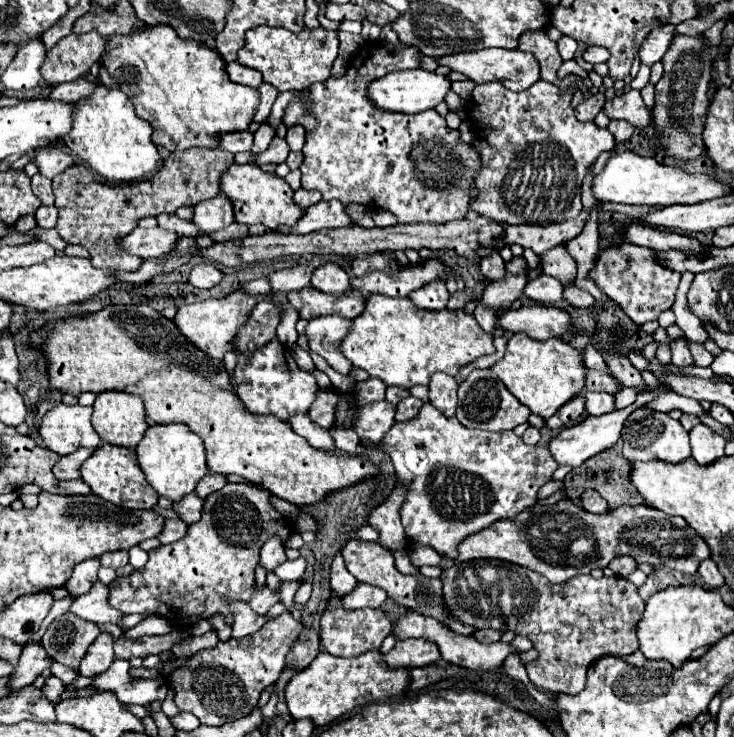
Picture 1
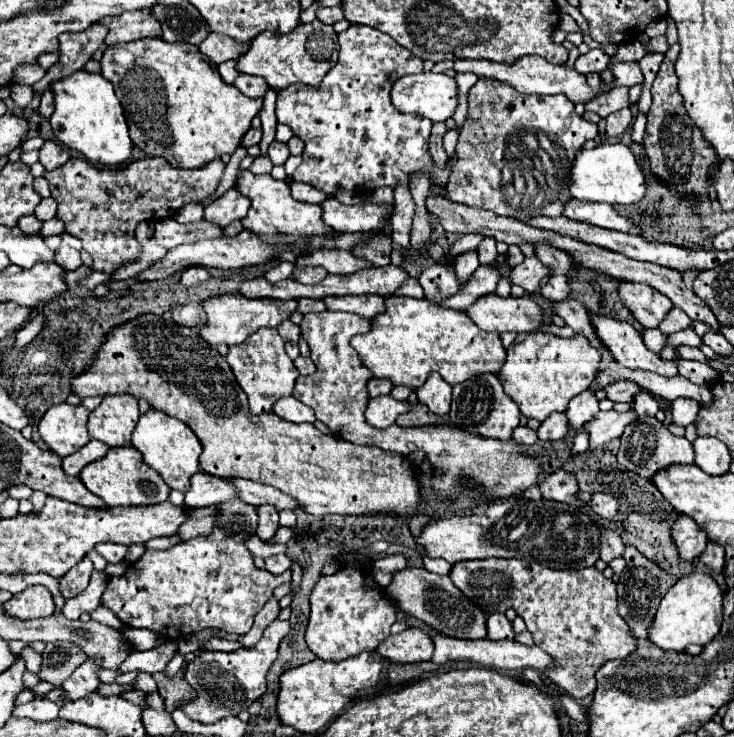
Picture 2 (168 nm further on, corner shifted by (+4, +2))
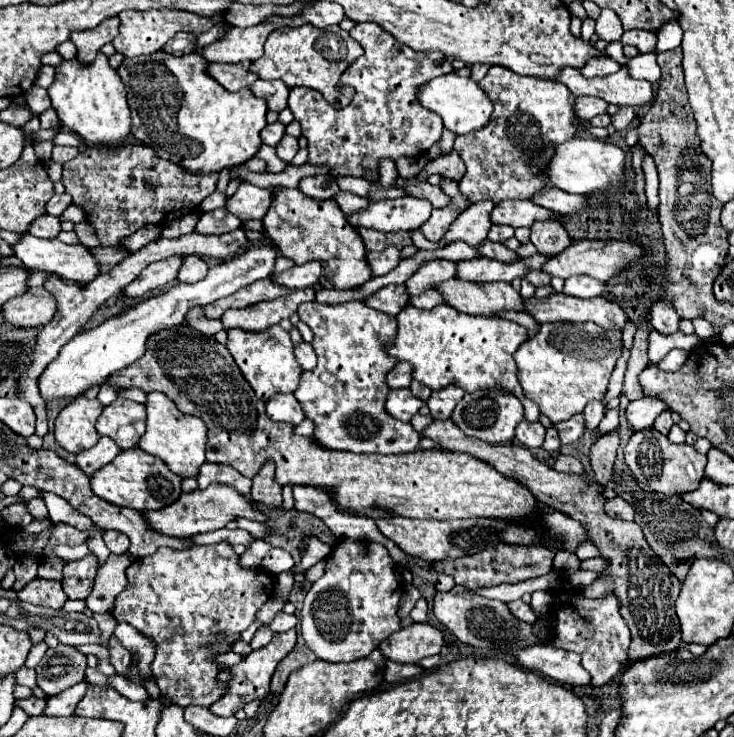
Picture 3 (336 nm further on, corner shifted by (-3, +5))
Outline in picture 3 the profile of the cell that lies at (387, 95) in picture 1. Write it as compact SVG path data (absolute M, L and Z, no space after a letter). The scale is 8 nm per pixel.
M457 73L439 75L437 79L431 79L429 83L417 87L417 101L425 109L437 113L443 119L445 129L451 129L457 135L465 135L475 129L481 129L489 121L489 115L493 111L493 103L477 87L477 83L471 77L459 77Z

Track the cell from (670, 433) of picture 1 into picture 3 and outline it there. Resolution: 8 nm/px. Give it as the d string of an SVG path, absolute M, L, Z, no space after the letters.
M655 427L635 431L627 441L623 455L635 479L645 483L651 491L659 491L663 495L681 495L697 489L699 481L703 479L703 469L707 463L707 457L697 453L693 445L689 443L675 445L669 441L667 435L659 433Z

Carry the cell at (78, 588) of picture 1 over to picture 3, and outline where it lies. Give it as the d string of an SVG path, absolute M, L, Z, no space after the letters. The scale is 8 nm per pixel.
M87 555L81 561L65 563L63 567L63 591L69 599L87 599L93 589L97 573L97 557Z

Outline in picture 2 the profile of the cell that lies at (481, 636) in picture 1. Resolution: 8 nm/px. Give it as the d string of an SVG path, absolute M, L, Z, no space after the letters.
M496 612L488 616L488 636L492 640L512 640L514 638L512 622L506 618L506 614Z

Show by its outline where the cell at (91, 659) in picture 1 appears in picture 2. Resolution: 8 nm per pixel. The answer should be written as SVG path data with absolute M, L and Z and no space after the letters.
M90 658L86 660L86 664L78 666L78 670L74 670L74 674L62 684L62 690L64 690L62 704L74 702L98 690L98 684L100 684L98 670L100 670L98 662L90 662Z

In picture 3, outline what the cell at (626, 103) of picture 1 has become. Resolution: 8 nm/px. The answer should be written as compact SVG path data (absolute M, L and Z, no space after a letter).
M577 97L575 99L575 115L583 121L583 119L593 119L595 115L607 113L609 103L605 103L603 99L597 97Z

